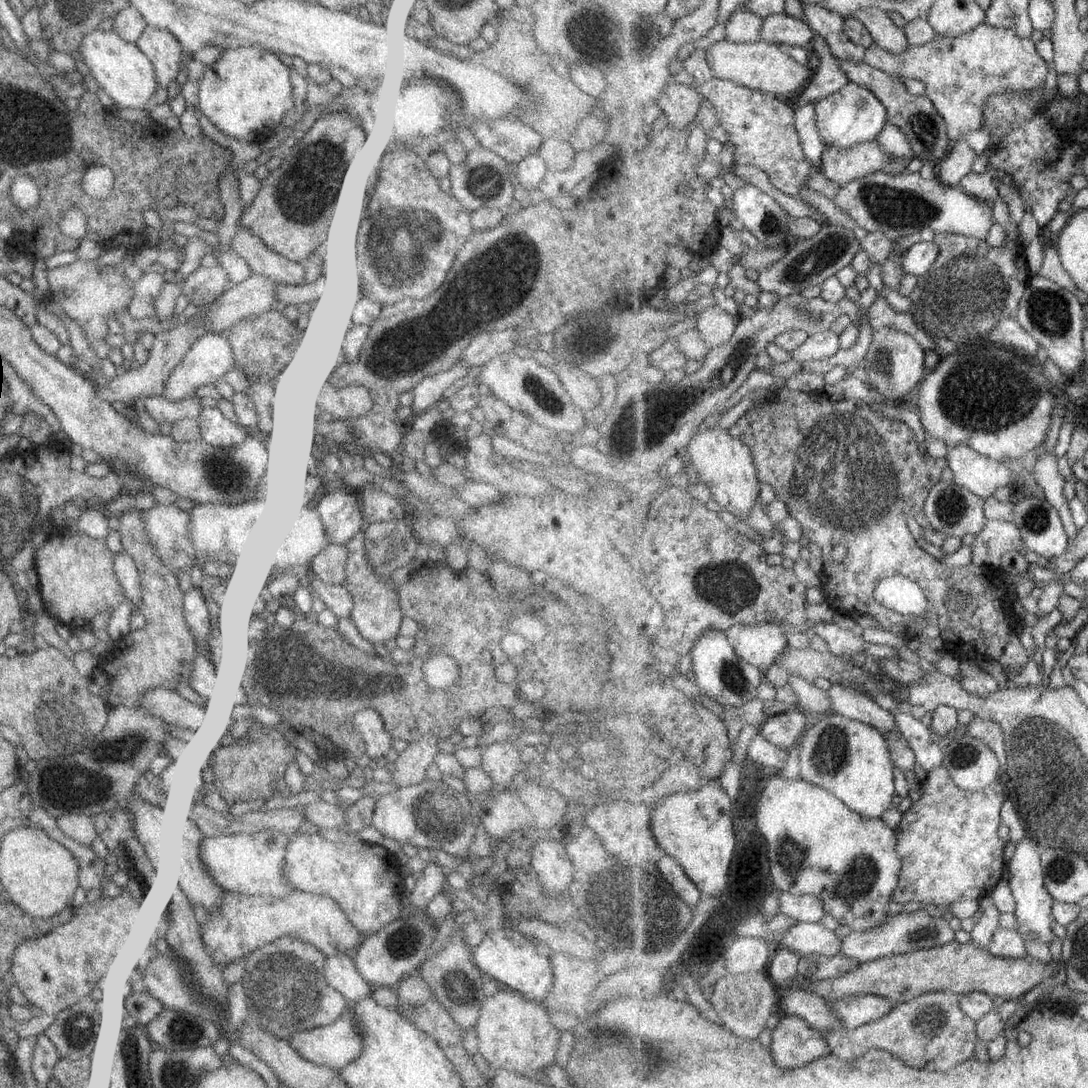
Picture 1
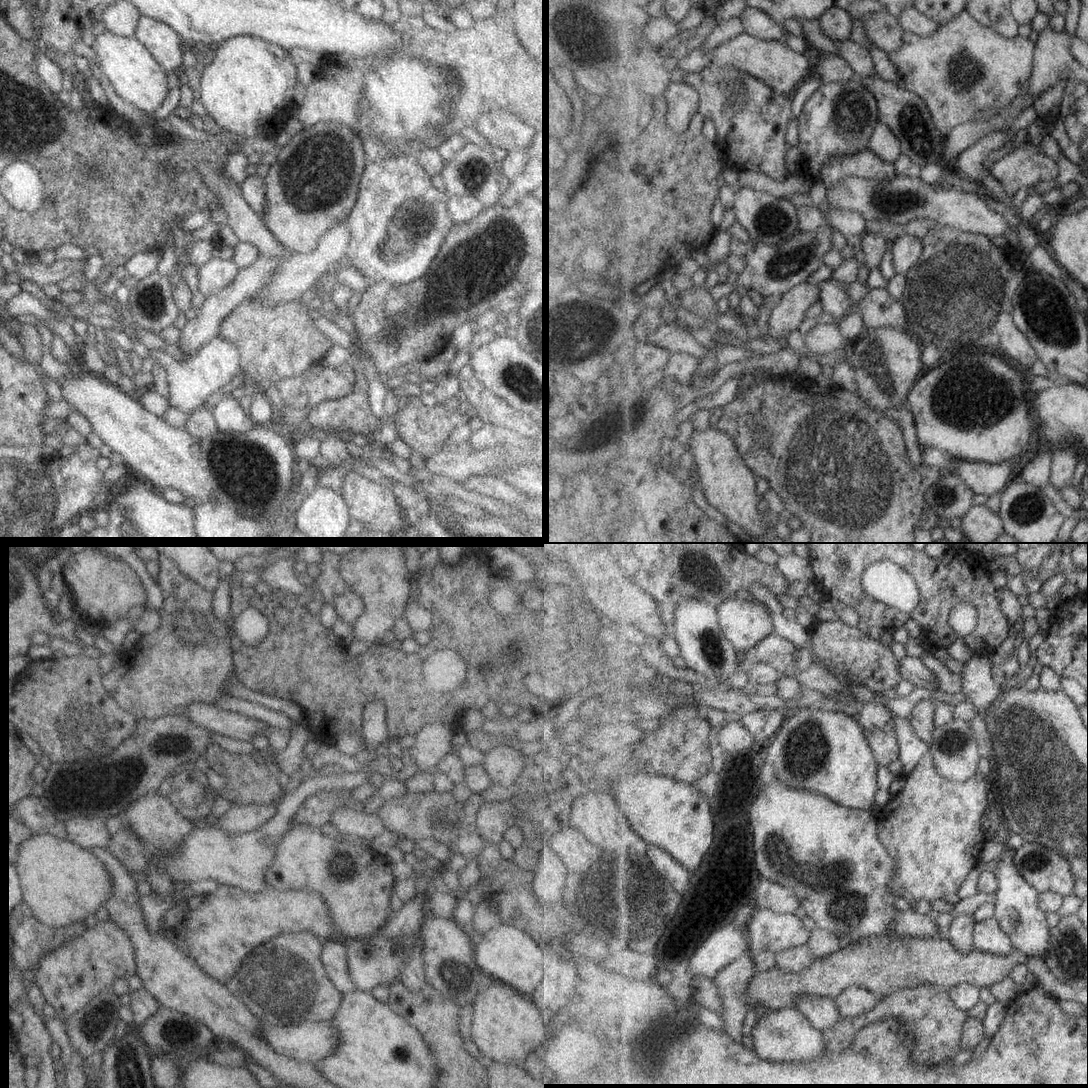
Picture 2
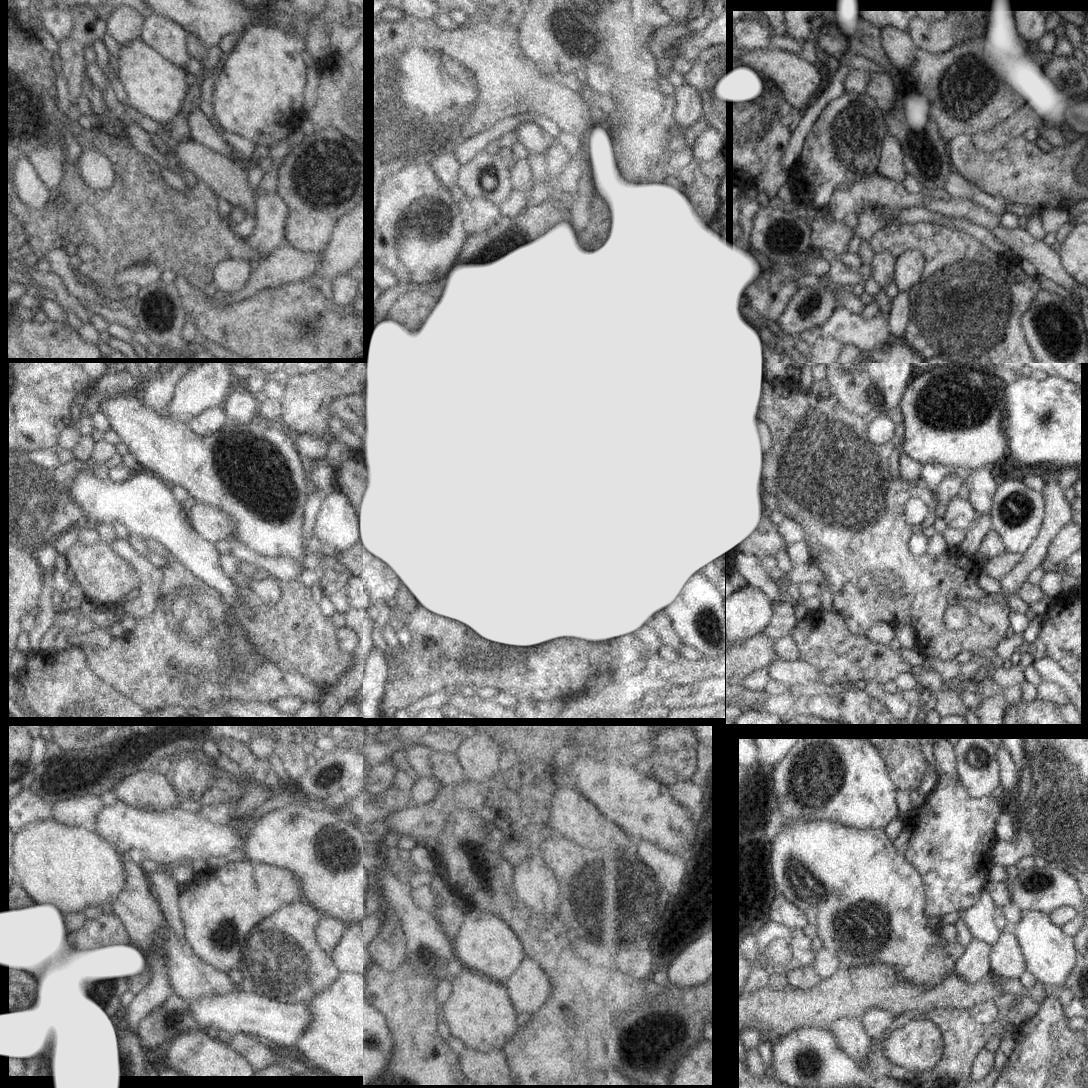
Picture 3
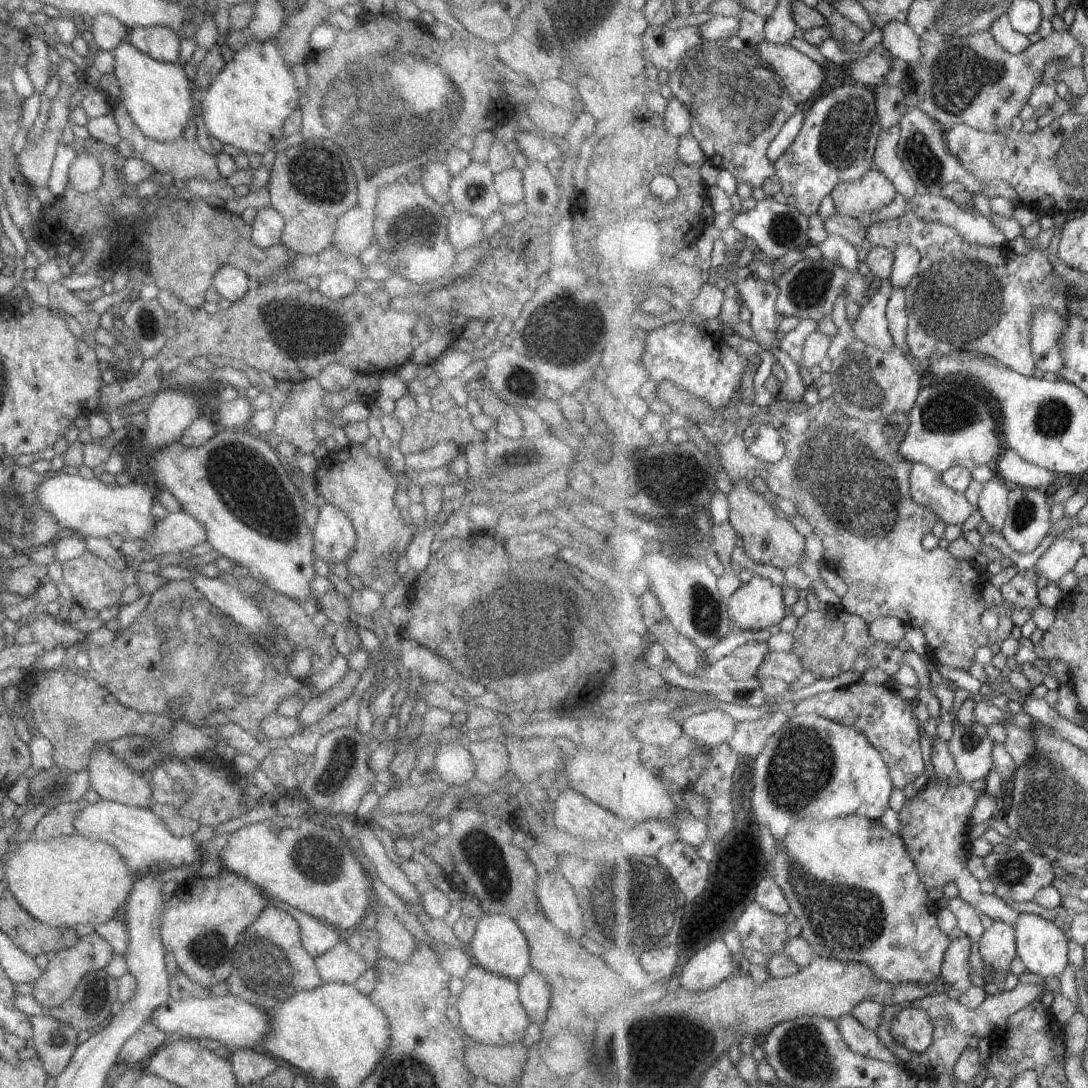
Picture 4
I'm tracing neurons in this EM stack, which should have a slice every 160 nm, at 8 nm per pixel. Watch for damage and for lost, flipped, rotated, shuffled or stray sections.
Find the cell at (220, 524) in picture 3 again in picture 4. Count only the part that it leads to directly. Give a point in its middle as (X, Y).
(177, 533)

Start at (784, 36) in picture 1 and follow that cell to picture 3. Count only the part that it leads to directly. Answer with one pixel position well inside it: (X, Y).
(751, 35)

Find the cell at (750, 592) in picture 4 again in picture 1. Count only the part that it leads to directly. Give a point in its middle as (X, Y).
(761, 645)

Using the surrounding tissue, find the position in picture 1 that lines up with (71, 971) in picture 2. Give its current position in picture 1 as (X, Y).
(54, 965)

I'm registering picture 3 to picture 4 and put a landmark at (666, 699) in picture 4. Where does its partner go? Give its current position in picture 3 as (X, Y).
(665, 691)

